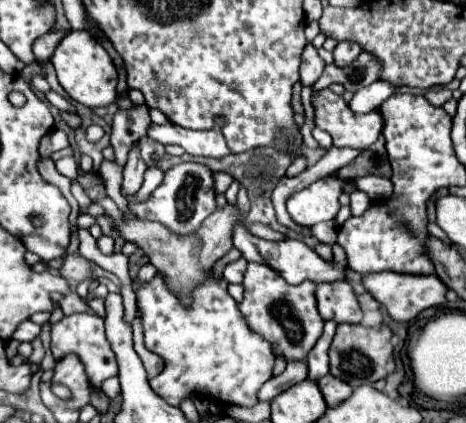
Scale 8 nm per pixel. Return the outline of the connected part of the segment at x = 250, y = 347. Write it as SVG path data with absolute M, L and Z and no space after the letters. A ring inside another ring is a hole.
M209 271L209 277L205 277L205 281L197 285L197 289L193 289L191 305L181 305L181 299L165 285L165 275L161 273L157 273L151 281L141 283L135 291L137 307L141 311L145 347L163 357L165 361L163 371L157 377L153 377L149 383L155 389L155 393L163 397L169 405L179 405L181 399L197 395L217 401L221 405L253 407L257 403L257 393L261 385L273 375L273 365L275 365L273 349L269 349L269 343L263 341L259 333L253 333L253 329L245 325L245 319L237 309L237 301L229 297L227 285L229 283L223 277L215 279L213 271Z

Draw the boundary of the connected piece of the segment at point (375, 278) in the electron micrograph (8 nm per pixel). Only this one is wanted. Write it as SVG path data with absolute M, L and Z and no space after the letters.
M393 271L363 275L363 287L371 293L371 297L375 297L375 301L379 301L387 309L393 321L411 321L423 309L441 305L445 301L445 291L447 291L447 287L441 281L437 281L435 275L419 277L419 275L403 275Z

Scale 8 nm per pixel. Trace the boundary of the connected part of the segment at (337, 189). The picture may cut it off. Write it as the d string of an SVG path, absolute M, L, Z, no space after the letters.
M325 177L305 187L301 193L293 193L287 201L291 219L301 227L311 227L321 221L329 221L339 211L339 195L345 185L339 177Z

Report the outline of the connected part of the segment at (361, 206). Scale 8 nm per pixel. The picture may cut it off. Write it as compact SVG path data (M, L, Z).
M355 191L351 193L351 203L349 203L349 209L351 209L351 215L361 215L369 209L371 205L371 199L363 193L363 191Z

